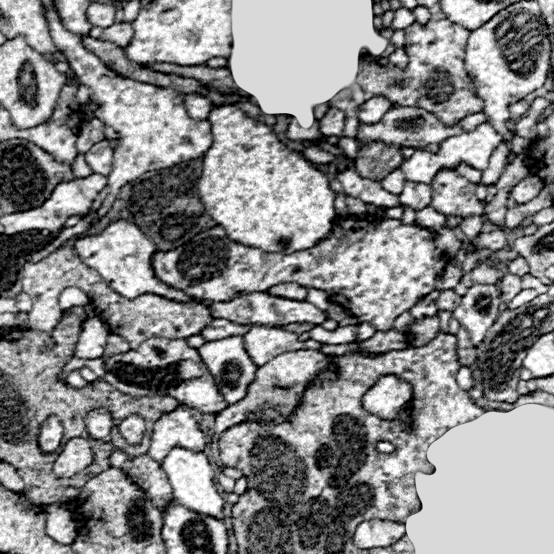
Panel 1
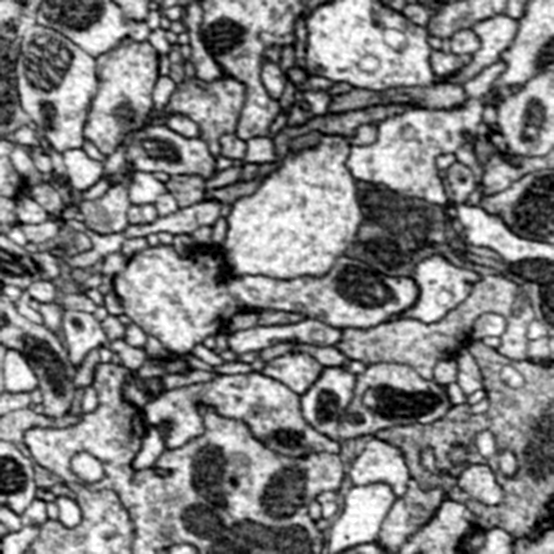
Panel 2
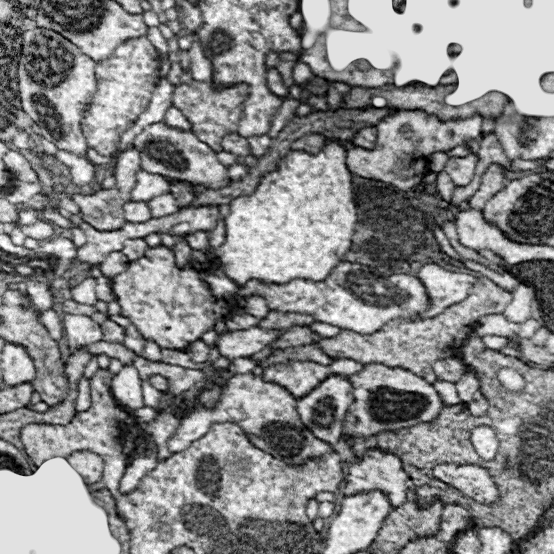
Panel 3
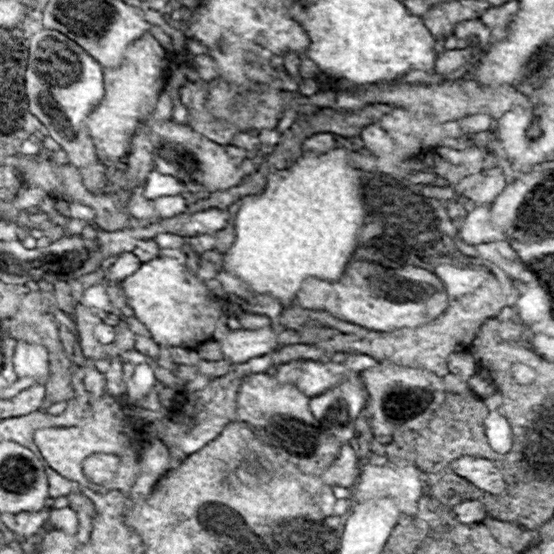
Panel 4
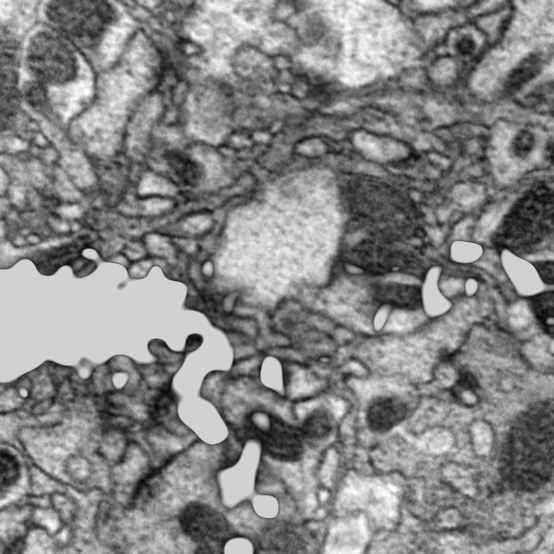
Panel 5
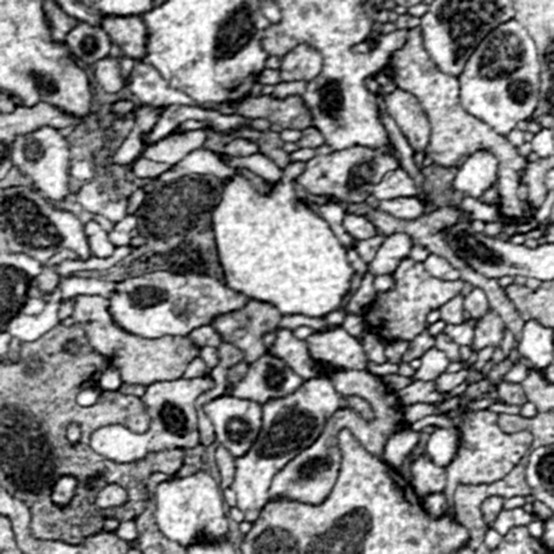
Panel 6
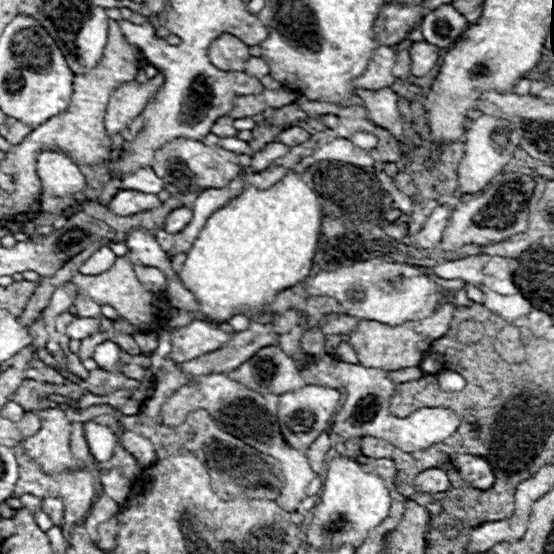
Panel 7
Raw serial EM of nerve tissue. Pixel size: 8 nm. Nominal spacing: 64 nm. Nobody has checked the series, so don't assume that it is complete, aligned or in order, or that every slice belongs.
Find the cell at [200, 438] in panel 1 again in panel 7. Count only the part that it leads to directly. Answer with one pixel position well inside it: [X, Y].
[354, 503]

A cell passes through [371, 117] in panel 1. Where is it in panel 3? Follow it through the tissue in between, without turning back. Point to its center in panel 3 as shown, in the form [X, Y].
[173, 118]

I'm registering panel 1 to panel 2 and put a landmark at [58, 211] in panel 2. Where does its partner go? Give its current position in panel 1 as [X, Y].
[504, 188]

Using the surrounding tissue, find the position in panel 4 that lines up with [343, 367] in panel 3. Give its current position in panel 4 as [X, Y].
[357, 363]

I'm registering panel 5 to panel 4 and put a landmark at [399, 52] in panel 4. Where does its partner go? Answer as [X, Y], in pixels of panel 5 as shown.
[392, 57]

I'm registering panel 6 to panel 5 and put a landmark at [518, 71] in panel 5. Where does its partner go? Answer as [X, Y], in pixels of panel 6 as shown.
[35, 71]

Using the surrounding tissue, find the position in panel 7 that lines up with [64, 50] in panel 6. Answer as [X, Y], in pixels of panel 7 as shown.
[466, 32]

